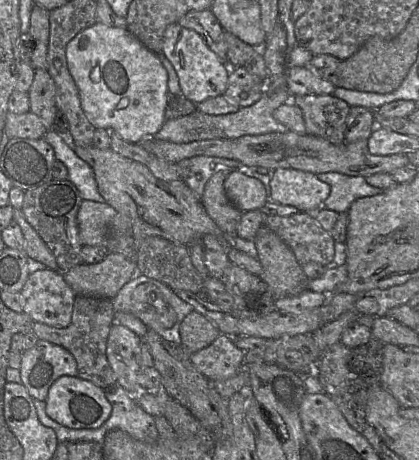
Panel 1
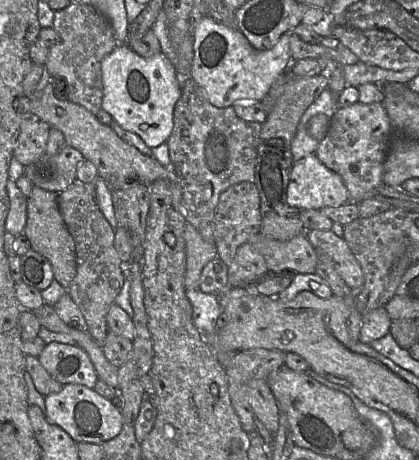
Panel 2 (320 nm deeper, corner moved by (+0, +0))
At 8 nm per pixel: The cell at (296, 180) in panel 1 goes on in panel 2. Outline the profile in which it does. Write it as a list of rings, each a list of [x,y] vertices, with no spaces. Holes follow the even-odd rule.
[[[315,154],[294,163],[287,188],[290,206],[319,210],[343,205],[348,200],[348,189],[342,177],[326,167]]]

